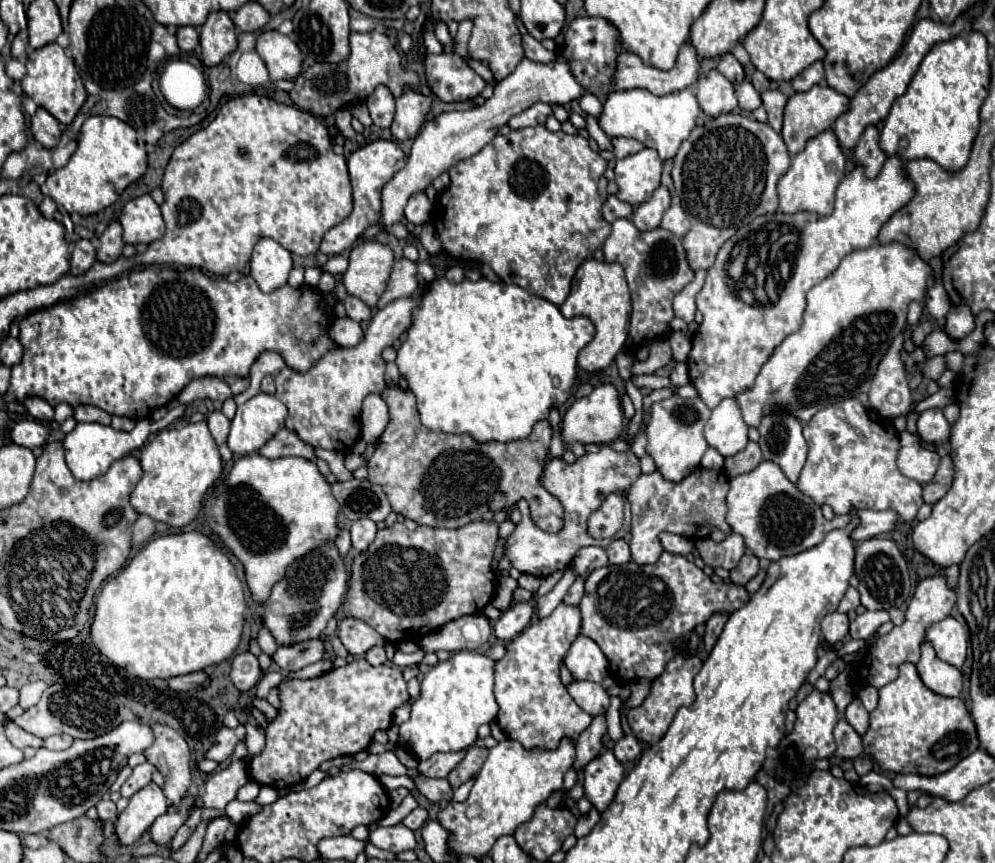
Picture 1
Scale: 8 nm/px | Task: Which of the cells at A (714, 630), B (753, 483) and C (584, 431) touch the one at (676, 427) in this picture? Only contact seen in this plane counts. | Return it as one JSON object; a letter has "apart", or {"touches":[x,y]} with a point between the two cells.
{"A":"apart","B":"apart","C":"apart"}

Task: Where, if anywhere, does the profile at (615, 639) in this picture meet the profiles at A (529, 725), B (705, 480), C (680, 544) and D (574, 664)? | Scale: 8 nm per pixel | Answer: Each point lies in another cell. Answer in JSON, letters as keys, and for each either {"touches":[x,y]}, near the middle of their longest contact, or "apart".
{"A":{"touches":[580,619]},"B":{"touches":[647,564]},"C":{"touches":[674,553]},"D":{"touches":[599,649]}}

